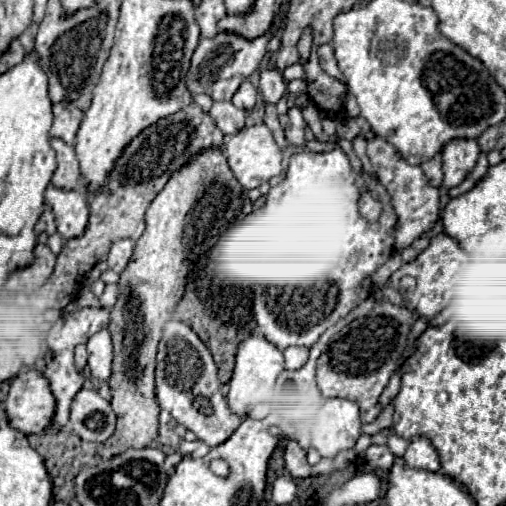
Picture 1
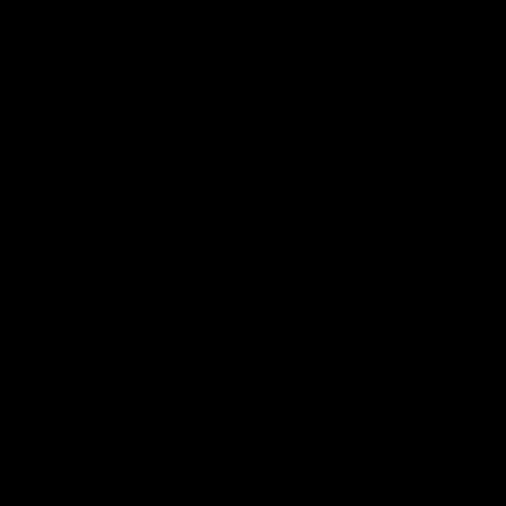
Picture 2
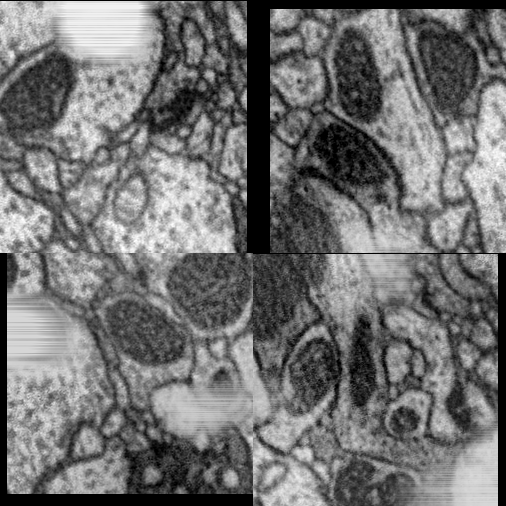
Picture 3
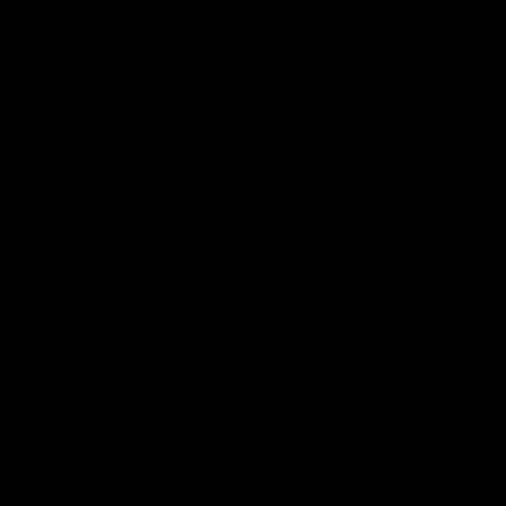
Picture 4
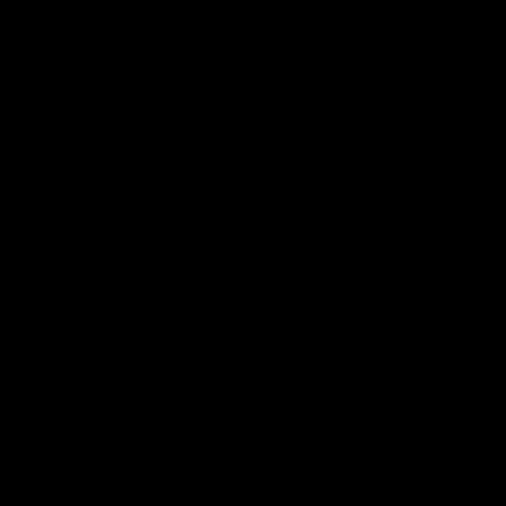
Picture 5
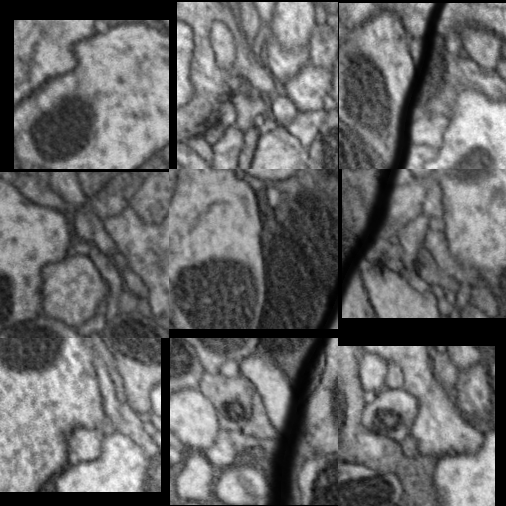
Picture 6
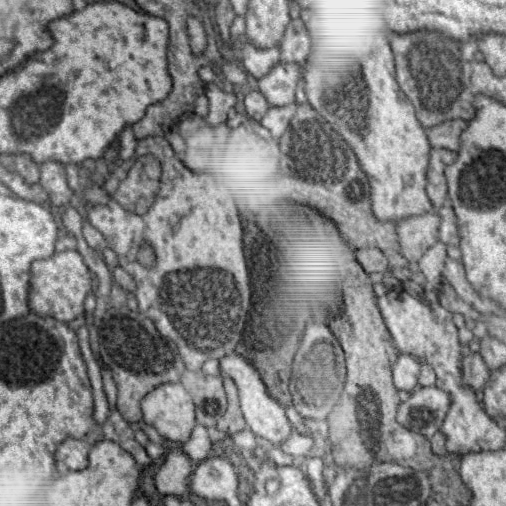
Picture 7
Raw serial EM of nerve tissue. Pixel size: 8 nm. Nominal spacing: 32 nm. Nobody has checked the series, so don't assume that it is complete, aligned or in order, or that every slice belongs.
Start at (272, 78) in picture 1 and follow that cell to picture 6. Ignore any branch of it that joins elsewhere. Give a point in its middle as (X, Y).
(252, 109)

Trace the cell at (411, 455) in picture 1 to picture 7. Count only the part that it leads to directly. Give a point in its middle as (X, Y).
(72, 456)

